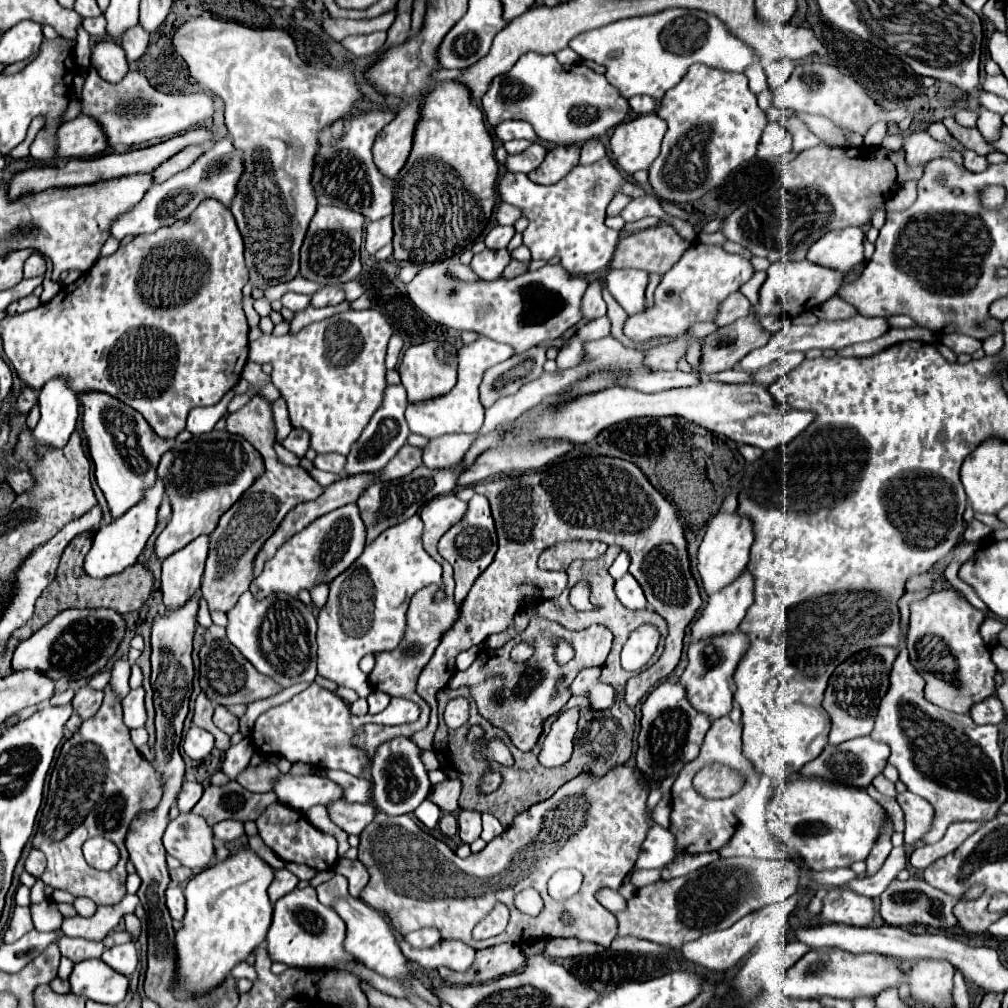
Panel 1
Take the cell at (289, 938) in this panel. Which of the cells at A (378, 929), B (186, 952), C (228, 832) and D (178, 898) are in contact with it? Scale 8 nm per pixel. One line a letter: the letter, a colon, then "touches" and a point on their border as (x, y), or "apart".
A: touches (345, 935)
B: touches (270, 924)
C: apart
D: apart

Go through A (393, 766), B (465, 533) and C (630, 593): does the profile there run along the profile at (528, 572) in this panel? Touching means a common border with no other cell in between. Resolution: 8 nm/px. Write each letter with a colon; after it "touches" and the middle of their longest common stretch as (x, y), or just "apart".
A: touches (415, 744)
B: touches (497, 543)
C: touches (640, 587)

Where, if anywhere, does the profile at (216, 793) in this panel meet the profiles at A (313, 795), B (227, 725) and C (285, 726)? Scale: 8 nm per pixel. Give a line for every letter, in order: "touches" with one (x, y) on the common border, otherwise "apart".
A: touches (276, 795)
B: apart
C: apart

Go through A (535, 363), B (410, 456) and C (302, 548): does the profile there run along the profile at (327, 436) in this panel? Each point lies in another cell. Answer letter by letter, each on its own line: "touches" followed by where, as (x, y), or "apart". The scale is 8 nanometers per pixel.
A: apart
B: apart
C: apart

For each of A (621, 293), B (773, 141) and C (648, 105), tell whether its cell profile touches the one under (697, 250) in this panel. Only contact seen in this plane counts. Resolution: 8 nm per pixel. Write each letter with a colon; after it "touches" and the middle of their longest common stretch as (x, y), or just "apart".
A: touches (636, 314)
B: apart
C: apart

